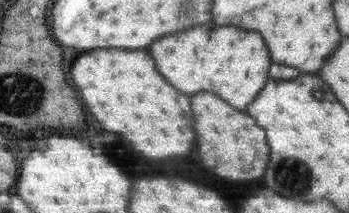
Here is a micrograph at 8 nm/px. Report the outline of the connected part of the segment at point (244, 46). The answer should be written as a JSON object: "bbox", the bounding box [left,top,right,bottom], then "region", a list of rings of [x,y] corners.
{"bbox":[149,22,271,110],"region":[[[213,22],[159,38],[149,52],[157,58],[161,74],[165,74],[177,90],[185,90],[187,94],[209,90],[221,94],[221,98],[229,98],[239,110],[245,110],[261,92],[267,82],[267,68],[271,66],[269,50],[261,34],[235,26],[217,26]]]}

